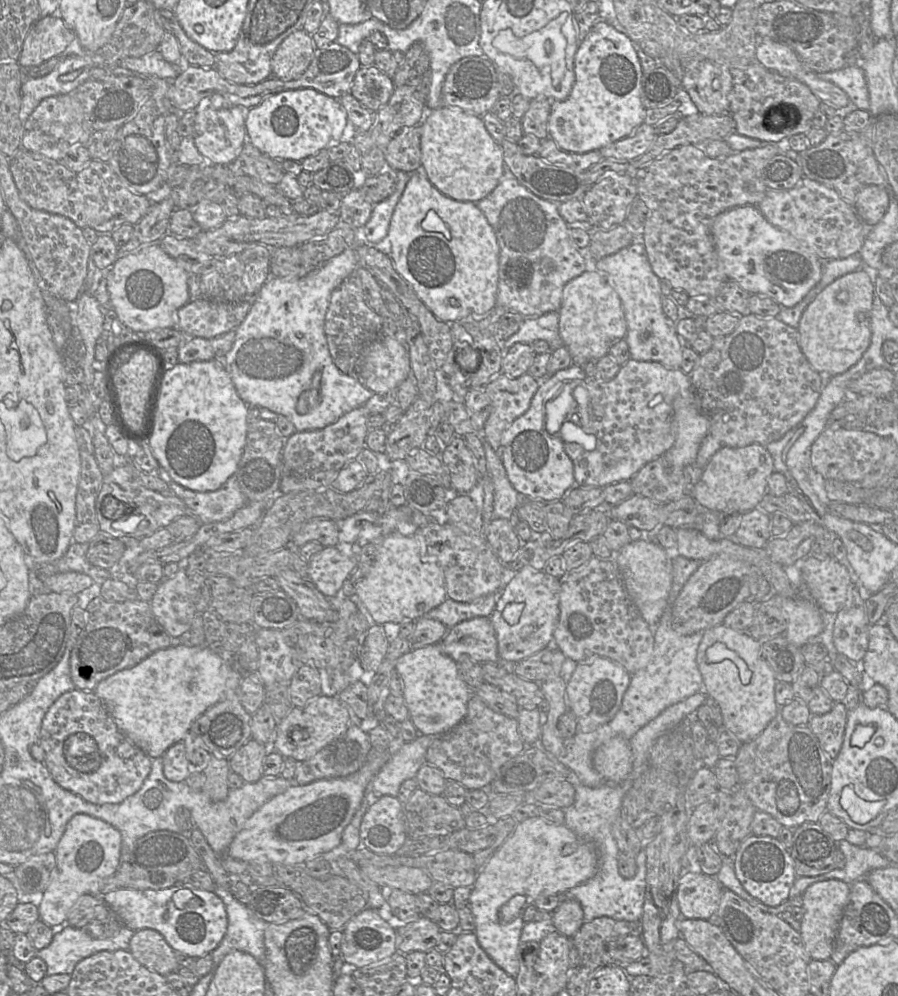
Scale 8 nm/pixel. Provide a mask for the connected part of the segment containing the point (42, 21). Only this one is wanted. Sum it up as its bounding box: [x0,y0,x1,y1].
[18,14,94,68]

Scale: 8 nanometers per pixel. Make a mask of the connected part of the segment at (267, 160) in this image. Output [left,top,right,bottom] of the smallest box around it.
[228,125,285,185]

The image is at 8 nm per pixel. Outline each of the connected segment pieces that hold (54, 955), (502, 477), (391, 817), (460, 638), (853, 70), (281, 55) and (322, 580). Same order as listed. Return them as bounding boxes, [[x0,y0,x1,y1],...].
[[36,924,134,975],[477,432,524,520],[360,796,408,856],[441,618,501,664],[819,63,869,111],[272,29,315,80],[308,546,357,599]]

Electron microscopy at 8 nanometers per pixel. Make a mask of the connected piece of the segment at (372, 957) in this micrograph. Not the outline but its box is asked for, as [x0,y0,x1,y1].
[342,907,397,968]

